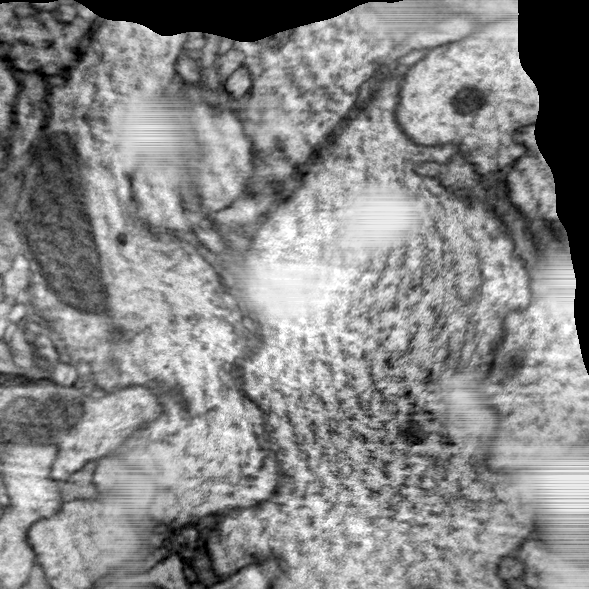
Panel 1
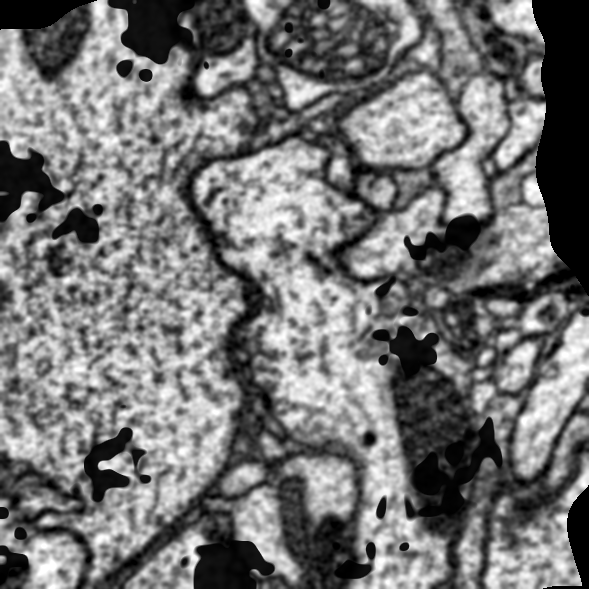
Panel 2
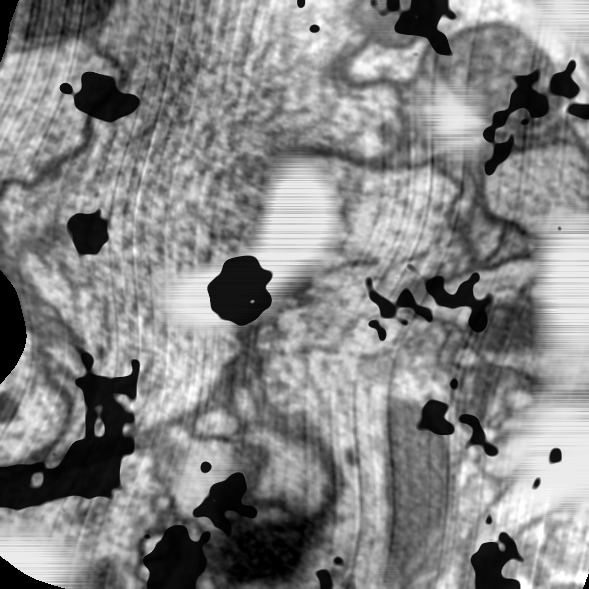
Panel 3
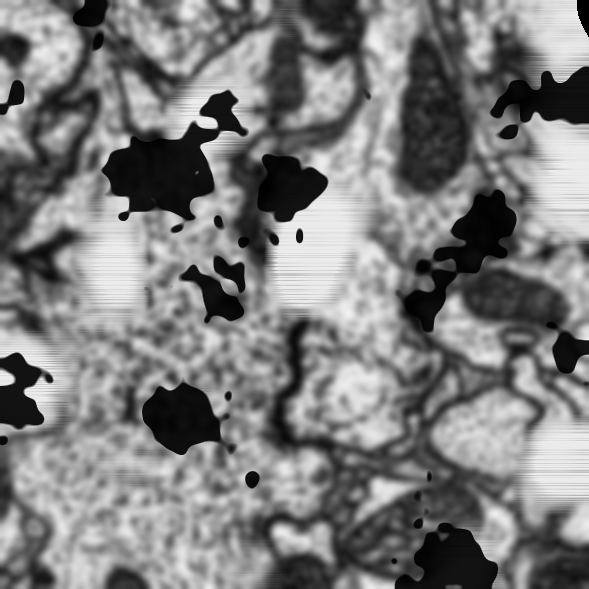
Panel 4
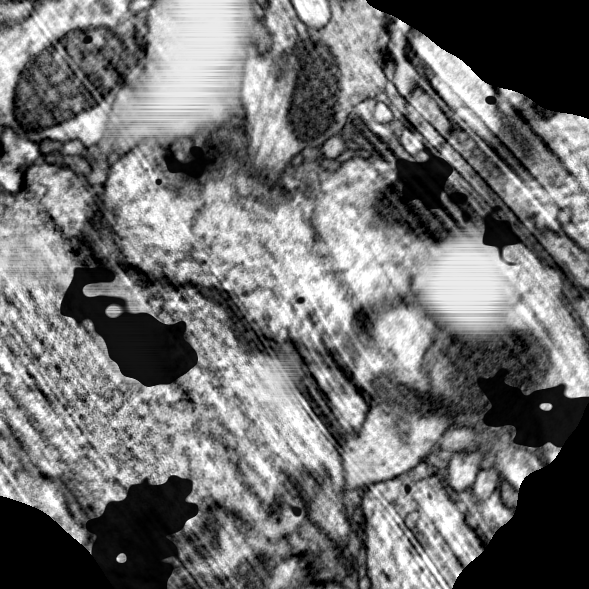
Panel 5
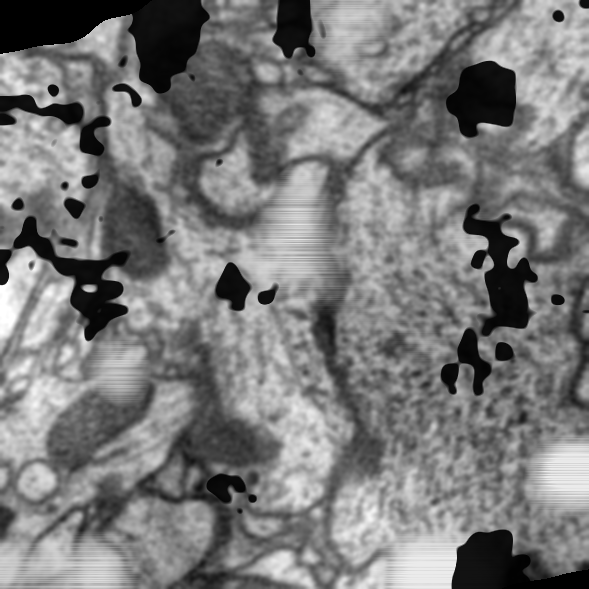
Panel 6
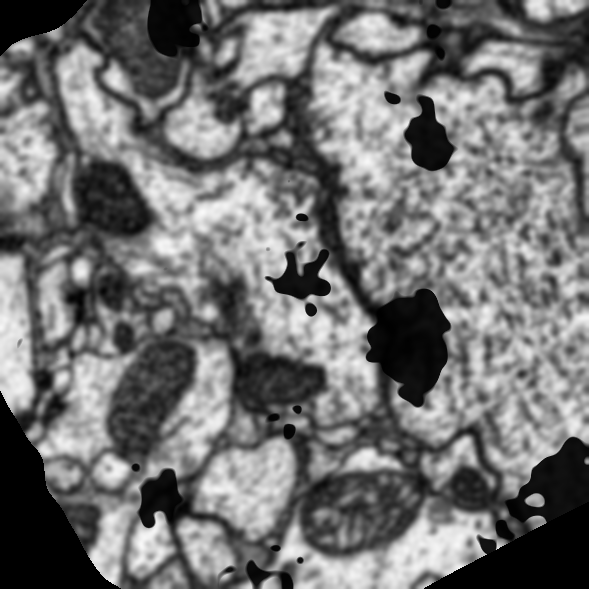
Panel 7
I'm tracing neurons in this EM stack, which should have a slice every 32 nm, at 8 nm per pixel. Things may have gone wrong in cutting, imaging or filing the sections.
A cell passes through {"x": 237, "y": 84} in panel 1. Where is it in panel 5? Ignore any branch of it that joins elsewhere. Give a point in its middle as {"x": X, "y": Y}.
{"x": 463, "y": 468}

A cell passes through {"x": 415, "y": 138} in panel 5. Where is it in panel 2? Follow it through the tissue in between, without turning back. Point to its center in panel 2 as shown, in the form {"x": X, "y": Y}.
{"x": 485, "y": 356}

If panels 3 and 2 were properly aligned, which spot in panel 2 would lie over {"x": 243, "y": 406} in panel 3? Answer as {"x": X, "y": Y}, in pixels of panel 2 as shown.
{"x": 266, "y": 445}

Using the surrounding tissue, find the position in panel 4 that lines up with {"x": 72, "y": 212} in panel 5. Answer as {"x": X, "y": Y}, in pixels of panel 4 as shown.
{"x": 299, "y": 458}

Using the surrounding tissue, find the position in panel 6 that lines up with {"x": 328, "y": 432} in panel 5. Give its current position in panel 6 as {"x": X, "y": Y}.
{"x": 346, "y": 176}

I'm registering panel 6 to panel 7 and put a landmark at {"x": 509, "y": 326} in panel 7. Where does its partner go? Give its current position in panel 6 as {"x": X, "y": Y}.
{"x": 445, "y": 458}

